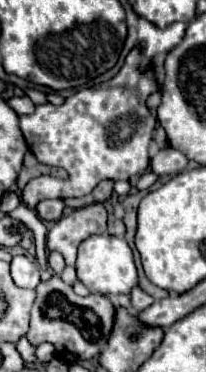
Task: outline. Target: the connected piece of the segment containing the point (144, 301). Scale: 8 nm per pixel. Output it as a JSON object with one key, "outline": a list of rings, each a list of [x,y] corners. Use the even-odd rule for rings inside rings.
{"outline":[[[135,287],[135,289],[131,291],[131,303],[133,303],[133,307],[135,307],[137,311],[143,311],[145,307],[149,307],[149,305],[153,303],[153,297],[151,297],[149,293],[145,293],[143,289]]]}

